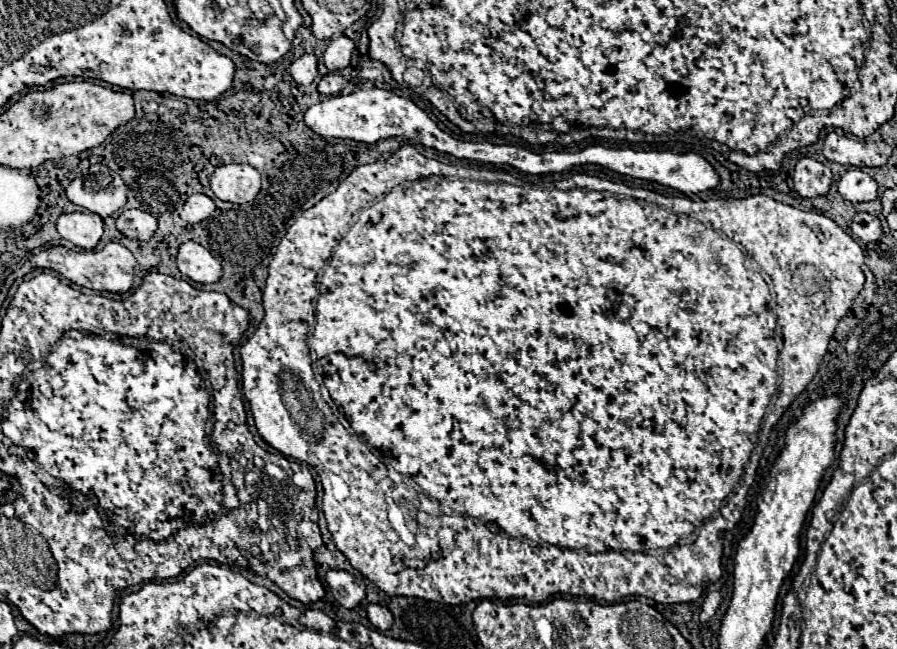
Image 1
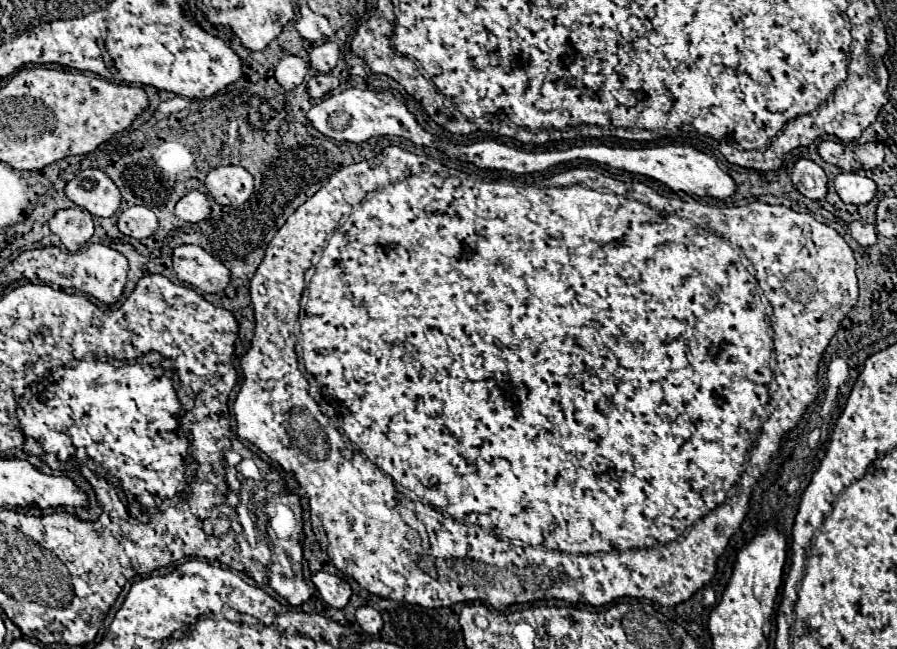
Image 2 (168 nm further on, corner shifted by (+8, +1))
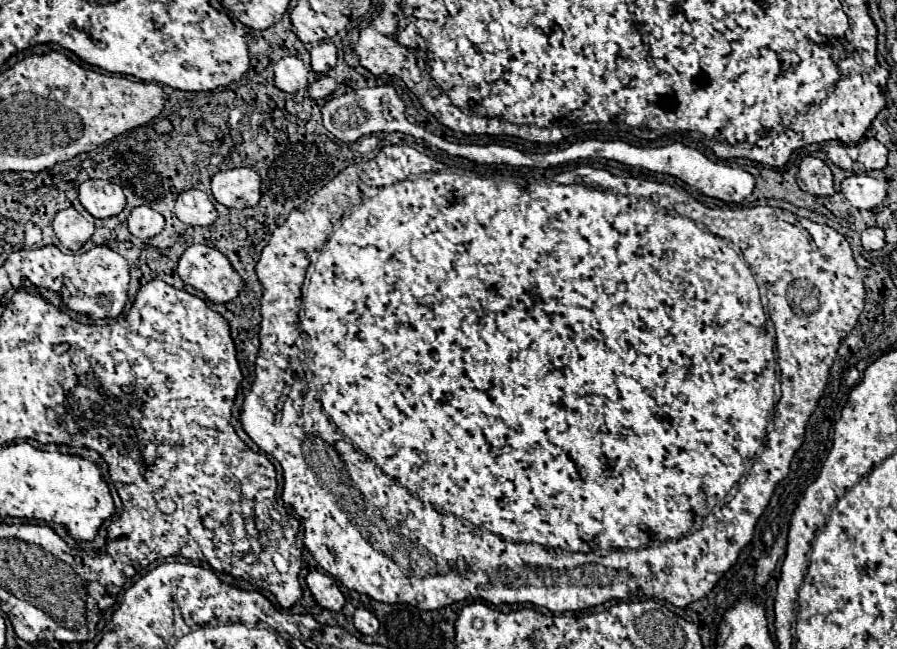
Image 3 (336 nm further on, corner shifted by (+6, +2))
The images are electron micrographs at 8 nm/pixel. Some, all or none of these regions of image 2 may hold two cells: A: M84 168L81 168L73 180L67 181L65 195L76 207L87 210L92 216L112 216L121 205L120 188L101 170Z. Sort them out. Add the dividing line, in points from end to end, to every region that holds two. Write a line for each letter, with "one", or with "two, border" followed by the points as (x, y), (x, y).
A: one

